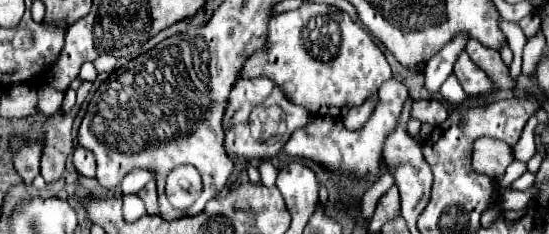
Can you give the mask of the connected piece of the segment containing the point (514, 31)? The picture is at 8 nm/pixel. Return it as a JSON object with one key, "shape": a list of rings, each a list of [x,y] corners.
{"shape":[[[499,17],[499,29],[503,31],[503,35],[507,37],[507,43],[513,51],[513,63],[511,63],[511,77],[519,77],[521,73],[521,53],[523,53],[523,47],[527,43],[527,37],[523,35],[521,27],[511,23],[511,21],[505,21],[503,17]]]}

